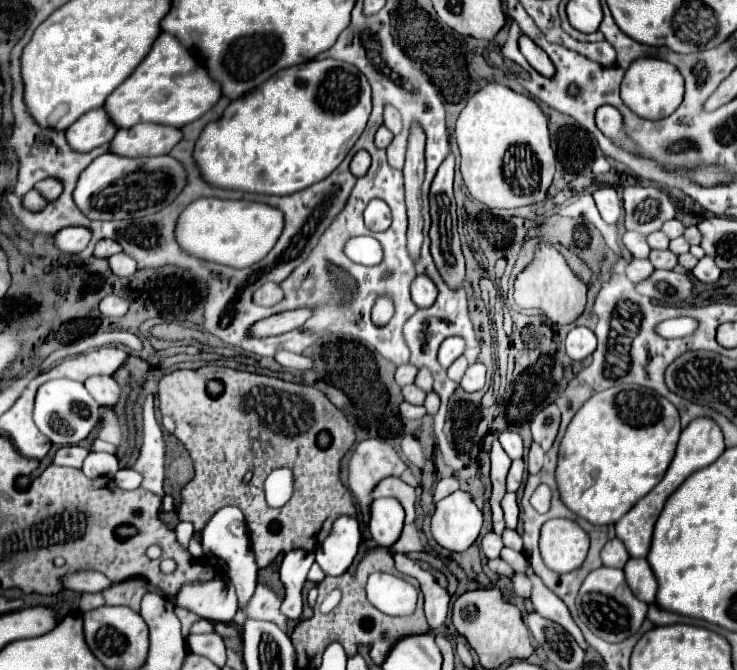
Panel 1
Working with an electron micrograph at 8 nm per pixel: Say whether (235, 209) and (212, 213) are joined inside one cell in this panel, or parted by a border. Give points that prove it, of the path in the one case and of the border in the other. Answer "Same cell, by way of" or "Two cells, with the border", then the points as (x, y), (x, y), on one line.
Same cell, by way of (213, 214)

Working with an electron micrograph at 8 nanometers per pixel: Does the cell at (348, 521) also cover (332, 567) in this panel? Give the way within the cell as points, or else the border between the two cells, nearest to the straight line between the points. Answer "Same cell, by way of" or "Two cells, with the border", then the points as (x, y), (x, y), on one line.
Same cell, by way of (344, 540)

